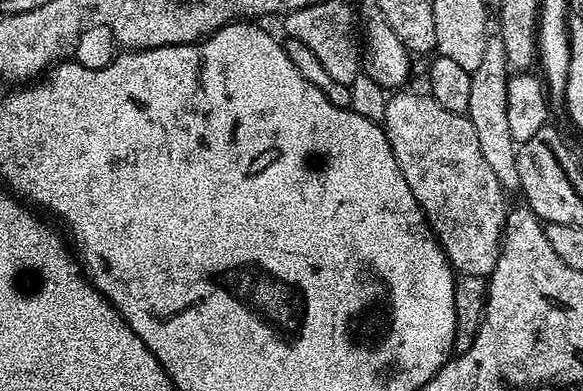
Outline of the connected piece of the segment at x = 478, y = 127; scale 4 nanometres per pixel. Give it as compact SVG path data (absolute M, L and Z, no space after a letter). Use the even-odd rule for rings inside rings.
M499 35L487 37L485 54L478 68L472 73L470 82L470 106L467 110L470 126L474 126L474 135L478 138L478 147L486 157L490 170L494 170L494 178L506 190L516 190L520 187L518 178L518 142L514 134L510 134L510 114L508 113L508 82L510 67L506 49L502 46Z

